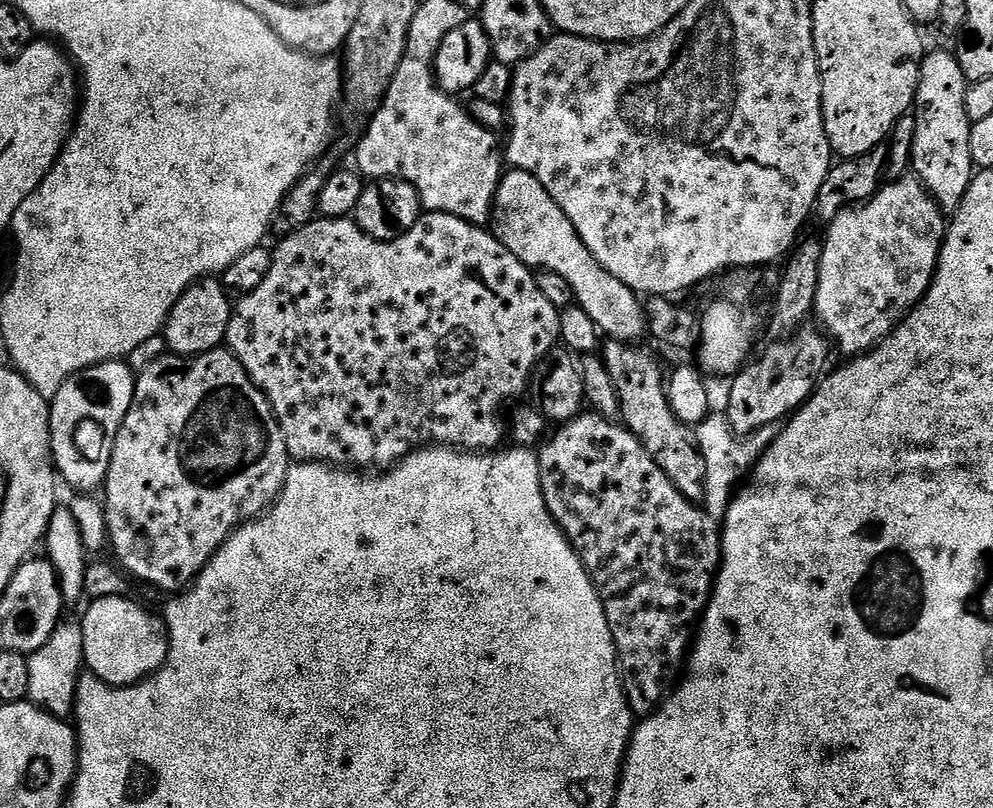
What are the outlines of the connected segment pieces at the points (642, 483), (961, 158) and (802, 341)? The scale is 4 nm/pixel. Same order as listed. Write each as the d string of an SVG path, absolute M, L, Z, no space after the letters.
M584 410L579 416L573 417L572 420L561 423L540 445L538 455L540 458L542 494L546 506L556 520L556 525L564 531L564 537L572 543L572 549L580 555L580 560L588 571L588 577L592 579L596 593L599 594L602 606L606 610L606 622L610 626L610 634L616 643L616 663L620 665L624 697L628 699L628 704L632 707L633 717L650 716L664 703L664 697L669 695L670 689L677 679L676 671L679 668L681 671L682 665L689 655L690 641L694 636L694 625L703 617L704 609L708 607L708 602L712 599L712 590L716 583L716 574L720 570L722 559L721 525L709 518L705 509L699 503L686 499L672 485L670 478L666 478L664 471L654 462L654 458L650 458L650 454L640 445L640 439L634 433L628 431L623 423L616 420L607 420L604 416L599 416L594 410Z
M929 51L920 66L920 81L914 105L916 135L912 137L912 168L915 179L936 199L945 213L956 211L966 198L966 190L974 175L970 154L972 123L966 114L966 90L969 80L962 74L962 66L955 55Z
M801 326L784 338L788 340L770 345L761 360L753 359L736 373L731 381L732 389L728 392L726 417L738 437L747 438L753 433L770 429L771 424L779 425L820 387L821 380L825 379L829 371L828 359L834 353L834 348L829 337L819 327L808 327Z

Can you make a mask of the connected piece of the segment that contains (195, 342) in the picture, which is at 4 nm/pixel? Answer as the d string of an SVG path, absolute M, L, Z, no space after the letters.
M205 278L191 284L178 298L174 310L168 315L168 323L164 326L162 335L167 351L185 358L217 351L228 335L233 307L230 293L219 279Z

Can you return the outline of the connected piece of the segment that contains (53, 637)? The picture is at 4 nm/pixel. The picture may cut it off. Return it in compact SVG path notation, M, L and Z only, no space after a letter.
M61 622L54 630L54 634L50 634L46 646L28 656L28 665L30 666L28 700L52 716L71 717L76 706L76 687L86 668L84 639L79 623Z

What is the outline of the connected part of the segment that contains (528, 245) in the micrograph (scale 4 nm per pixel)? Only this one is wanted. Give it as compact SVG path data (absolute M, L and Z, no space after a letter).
M508 170L501 175L496 199L492 202L490 231L498 238L498 242L502 242L502 246L506 246L506 250L510 250L510 254L514 254L514 258L521 260L526 267L553 272L566 278L566 282L570 282L572 287L575 303L582 310L586 310L586 314L590 314L590 318L594 318L594 322L605 337L636 342L641 339L640 335L645 335L646 308L641 297L630 286L618 282L618 278L614 278L614 274L610 274L596 261L594 254L590 254L590 250L582 242L578 230L574 230L570 218L566 218L562 206L558 206L558 202L554 202L554 198L550 198L550 194L546 194L546 186L542 186L542 182L538 182L536 176L519 170Z

